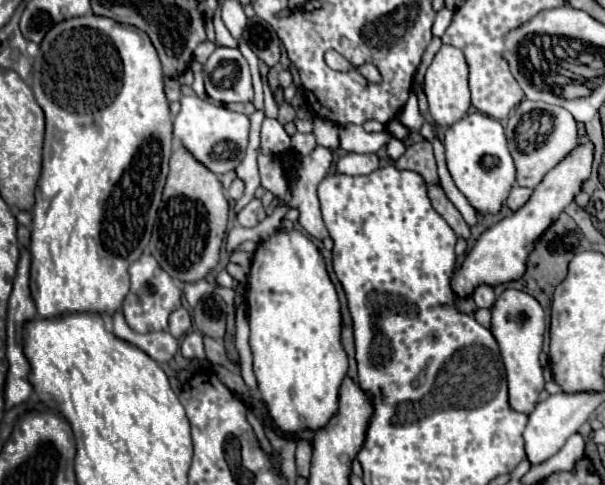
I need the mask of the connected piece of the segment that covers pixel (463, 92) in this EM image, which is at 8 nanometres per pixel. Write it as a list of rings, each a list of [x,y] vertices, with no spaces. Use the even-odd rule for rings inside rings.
[[[443,44],[437,50],[431,66],[425,72],[425,96],[427,96],[427,104],[429,104],[429,114],[433,116],[433,120],[439,126],[451,126],[457,120],[461,120],[461,116],[467,114],[467,110],[471,106],[467,74],[469,74],[469,70],[465,68],[463,52],[459,48]]]

